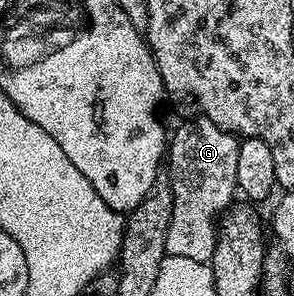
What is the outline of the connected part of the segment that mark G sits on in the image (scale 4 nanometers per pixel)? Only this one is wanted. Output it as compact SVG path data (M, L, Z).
M195 116L185 119L176 132L172 132L168 146L168 168L170 164L170 185L172 186L172 218L169 220L165 238L167 255L186 257L209 263L214 256L217 240L217 225L221 213L235 201L237 195L236 169L239 154L239 139L230 132L216 126L207 116Z

